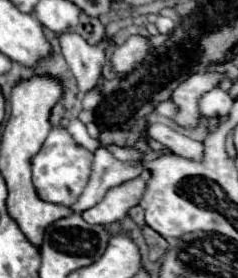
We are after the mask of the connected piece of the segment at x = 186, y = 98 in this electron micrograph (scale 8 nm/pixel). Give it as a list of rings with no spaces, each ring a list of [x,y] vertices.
[[[193,74],[187,78],[171,96],[171,100],[179,106],[177,124],[183,128],[195,128],[201,114],[197,114],[197,98],[205,94],[205,90],[211,90],[219,82],[219,74]]]

